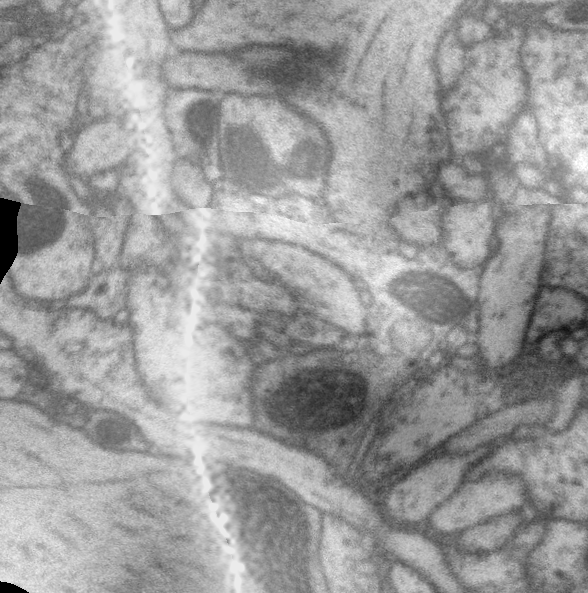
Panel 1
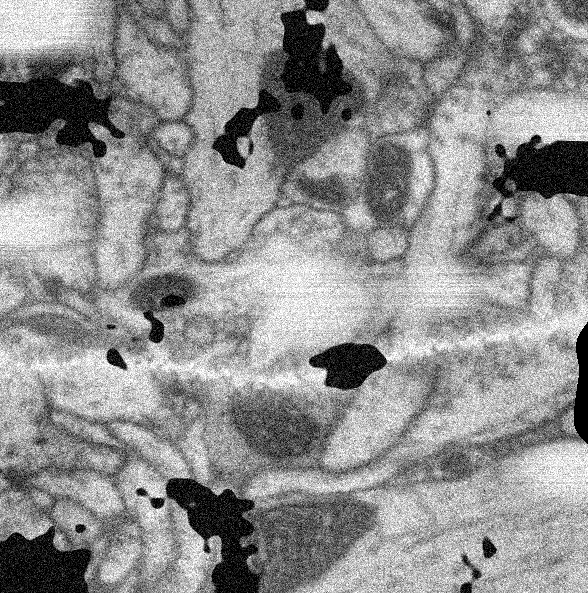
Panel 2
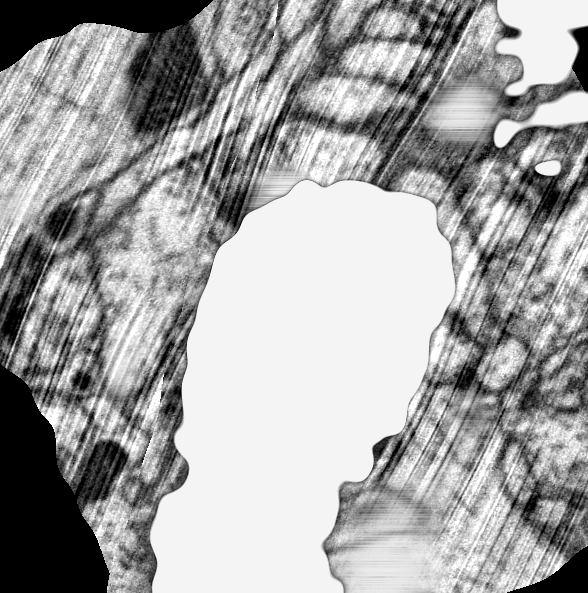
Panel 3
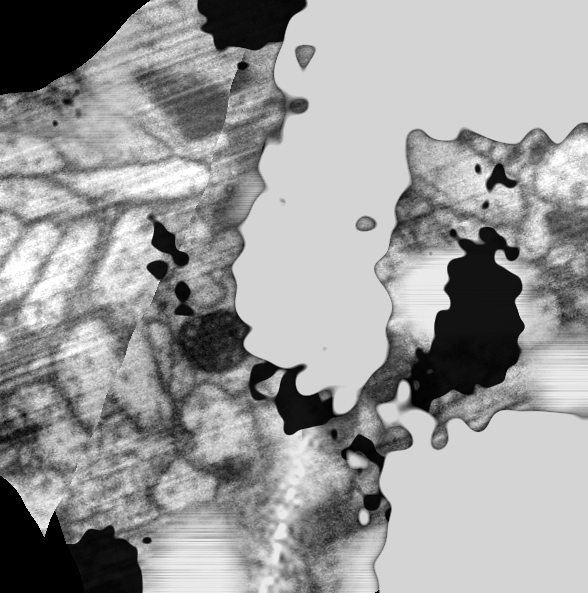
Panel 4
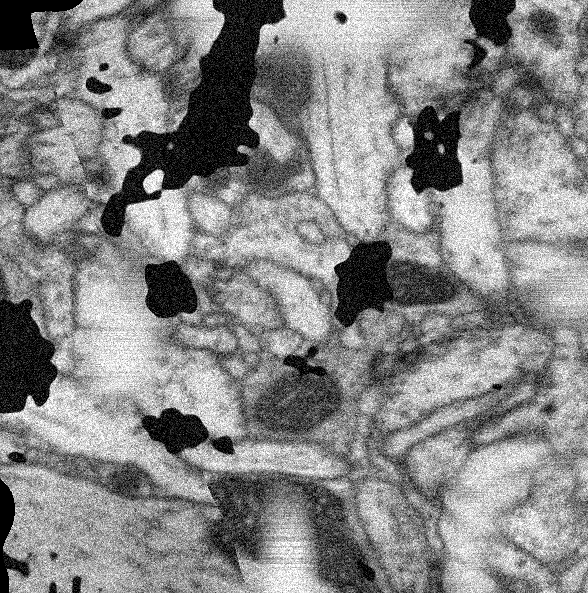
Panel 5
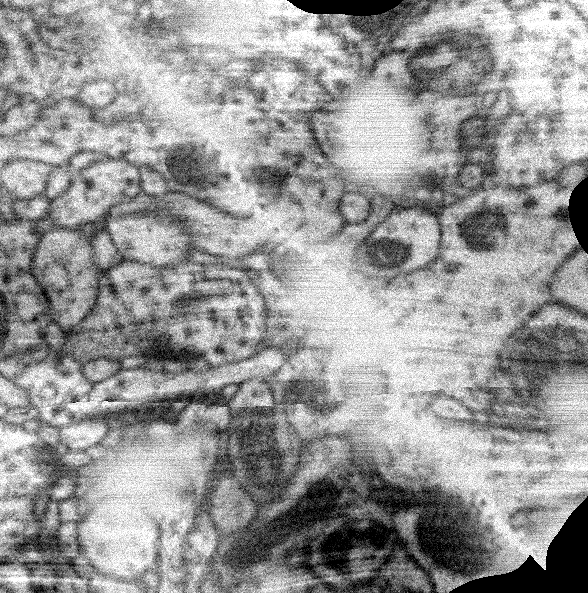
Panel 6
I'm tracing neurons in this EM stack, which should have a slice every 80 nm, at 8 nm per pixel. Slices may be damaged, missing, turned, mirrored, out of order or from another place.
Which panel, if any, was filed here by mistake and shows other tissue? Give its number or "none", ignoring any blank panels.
6

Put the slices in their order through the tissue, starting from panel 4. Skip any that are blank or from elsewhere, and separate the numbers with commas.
4, 3, 1, 5, 2

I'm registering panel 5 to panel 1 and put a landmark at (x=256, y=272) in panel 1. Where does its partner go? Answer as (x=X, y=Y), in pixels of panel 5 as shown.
(x=236, y=287)

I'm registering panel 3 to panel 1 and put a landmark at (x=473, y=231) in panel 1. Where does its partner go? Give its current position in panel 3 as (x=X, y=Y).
(x=437, y=343)

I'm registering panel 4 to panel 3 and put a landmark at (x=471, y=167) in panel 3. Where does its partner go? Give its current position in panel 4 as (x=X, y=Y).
(x=39, y=385)

